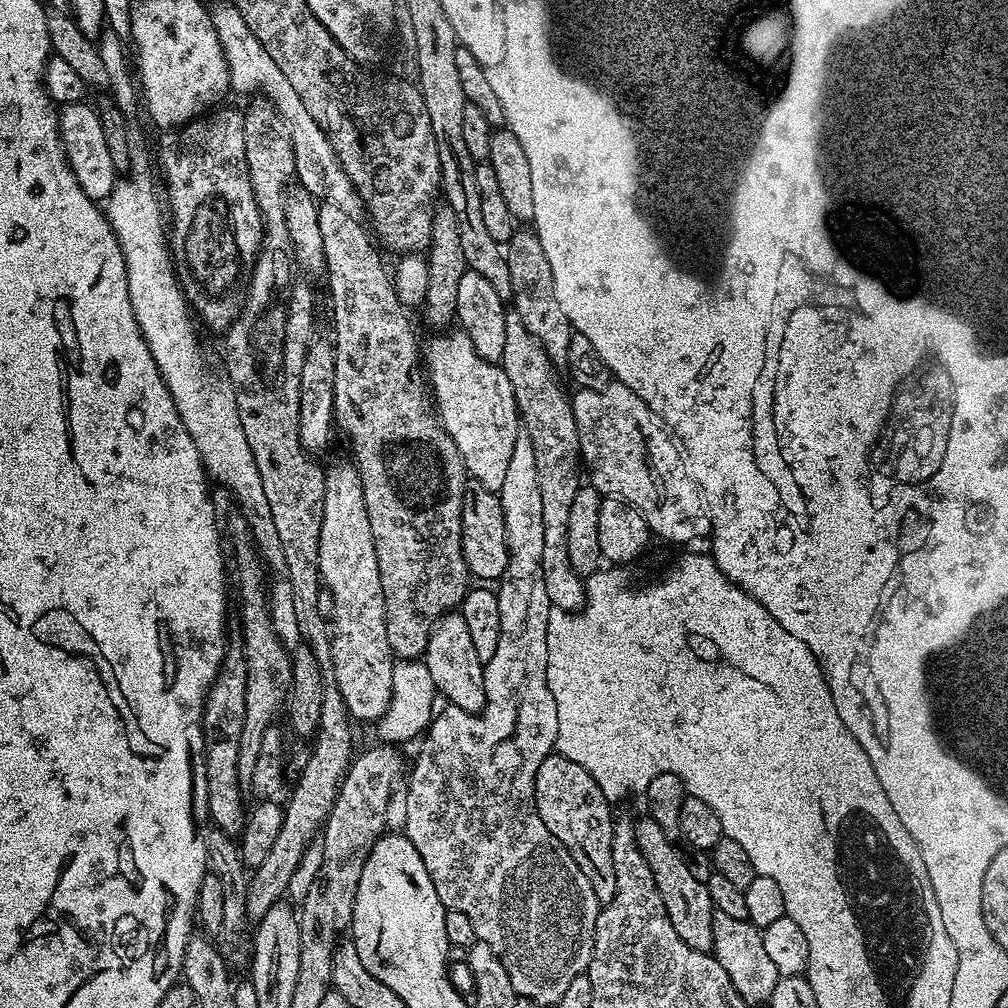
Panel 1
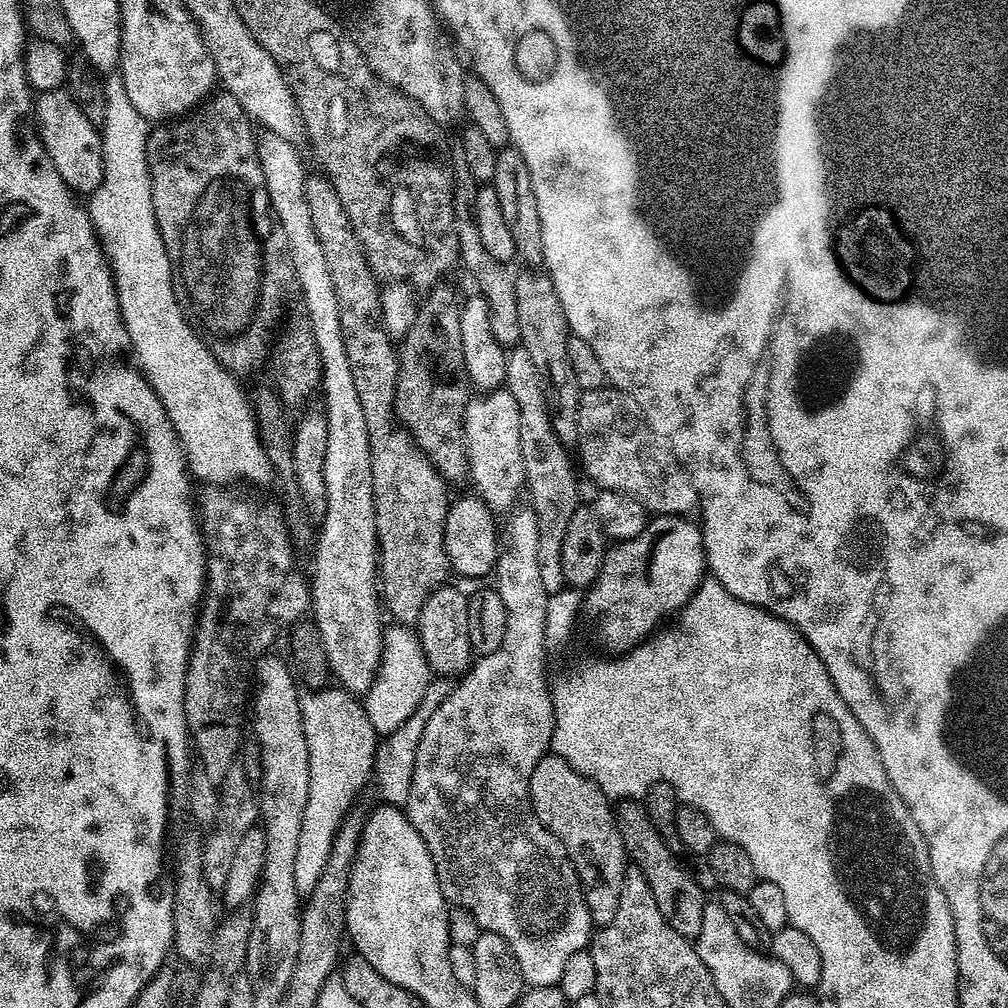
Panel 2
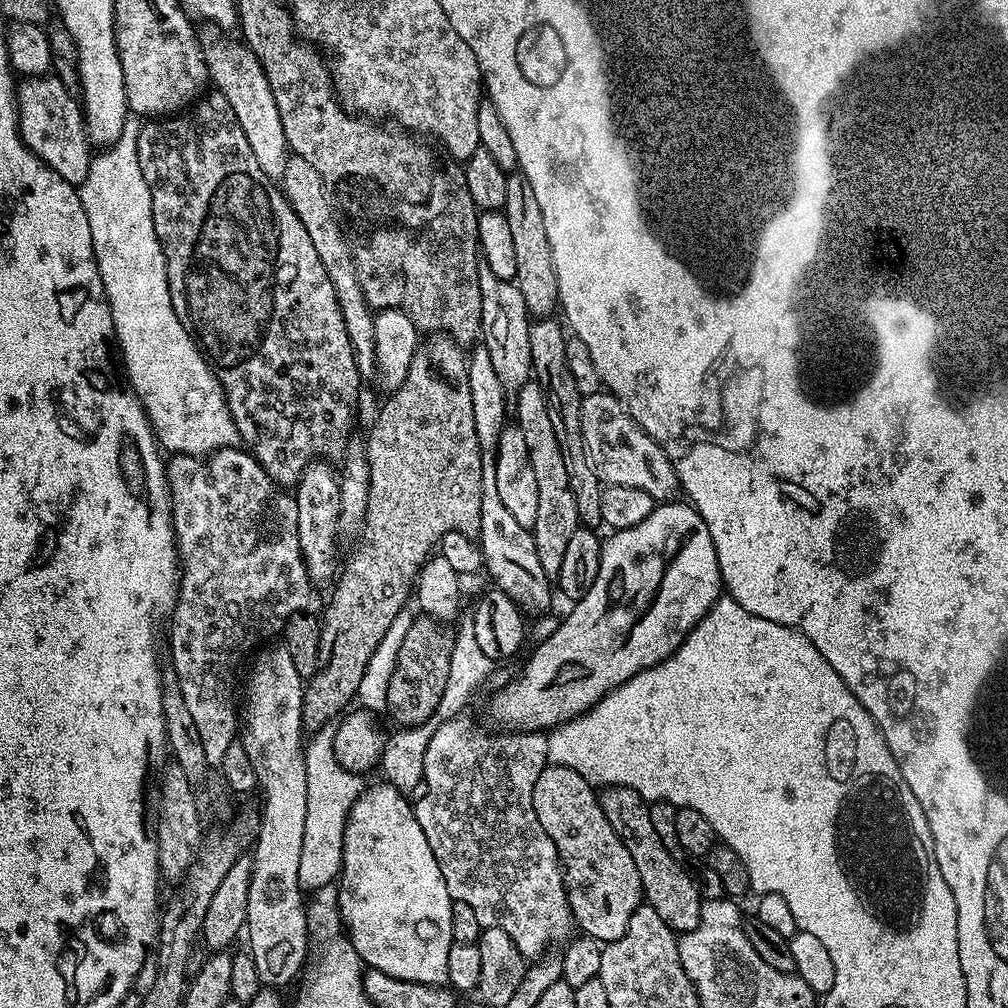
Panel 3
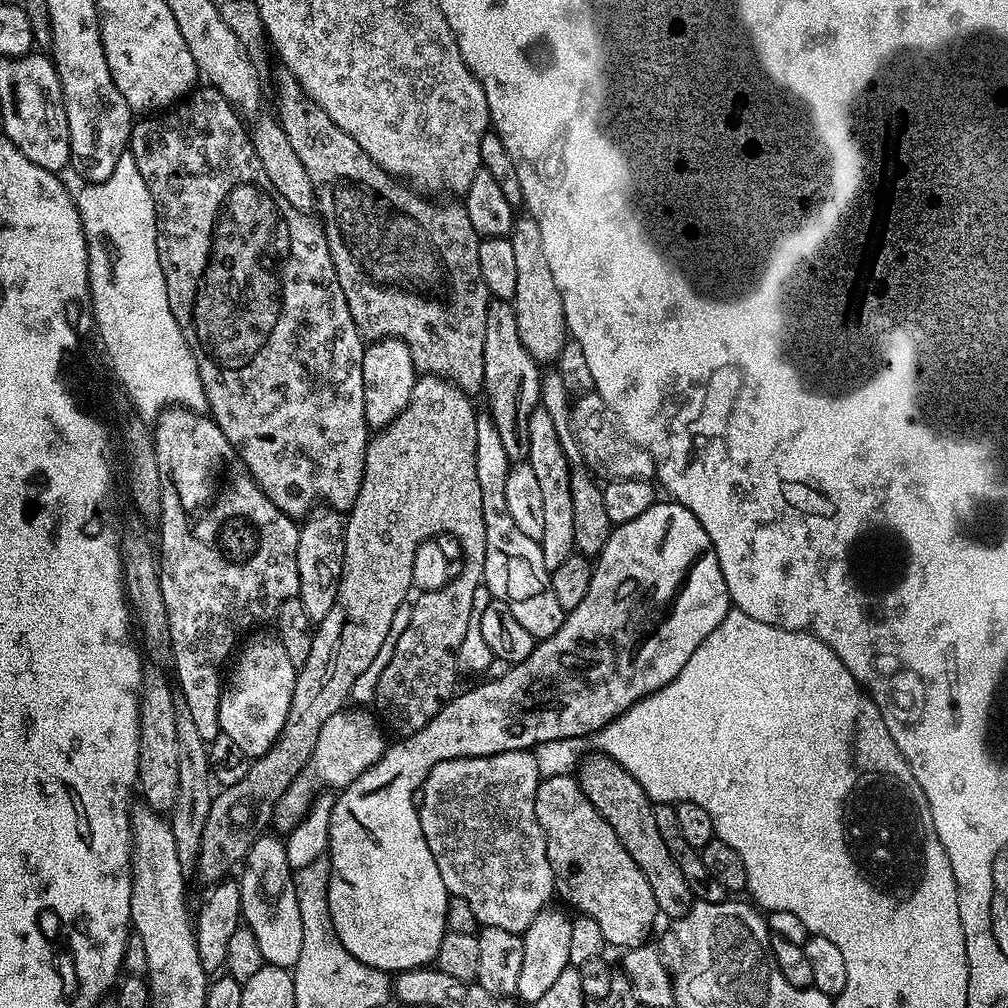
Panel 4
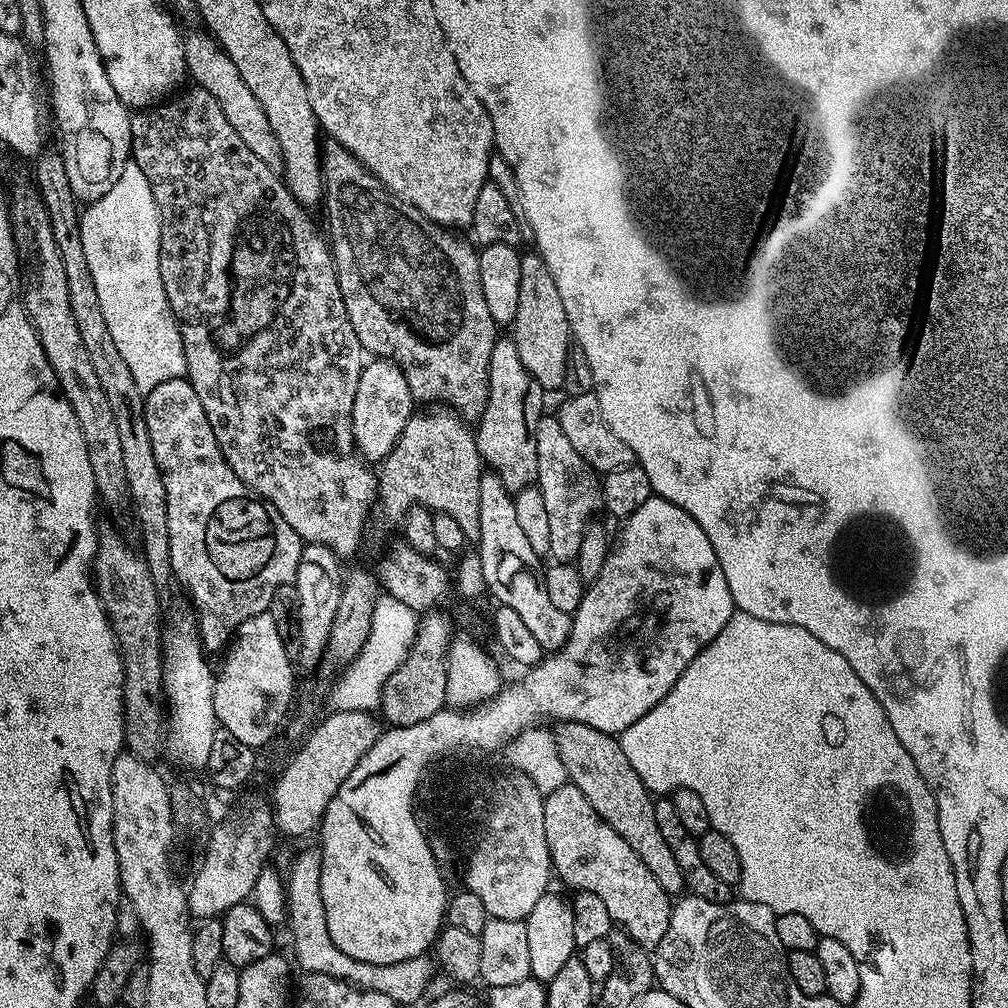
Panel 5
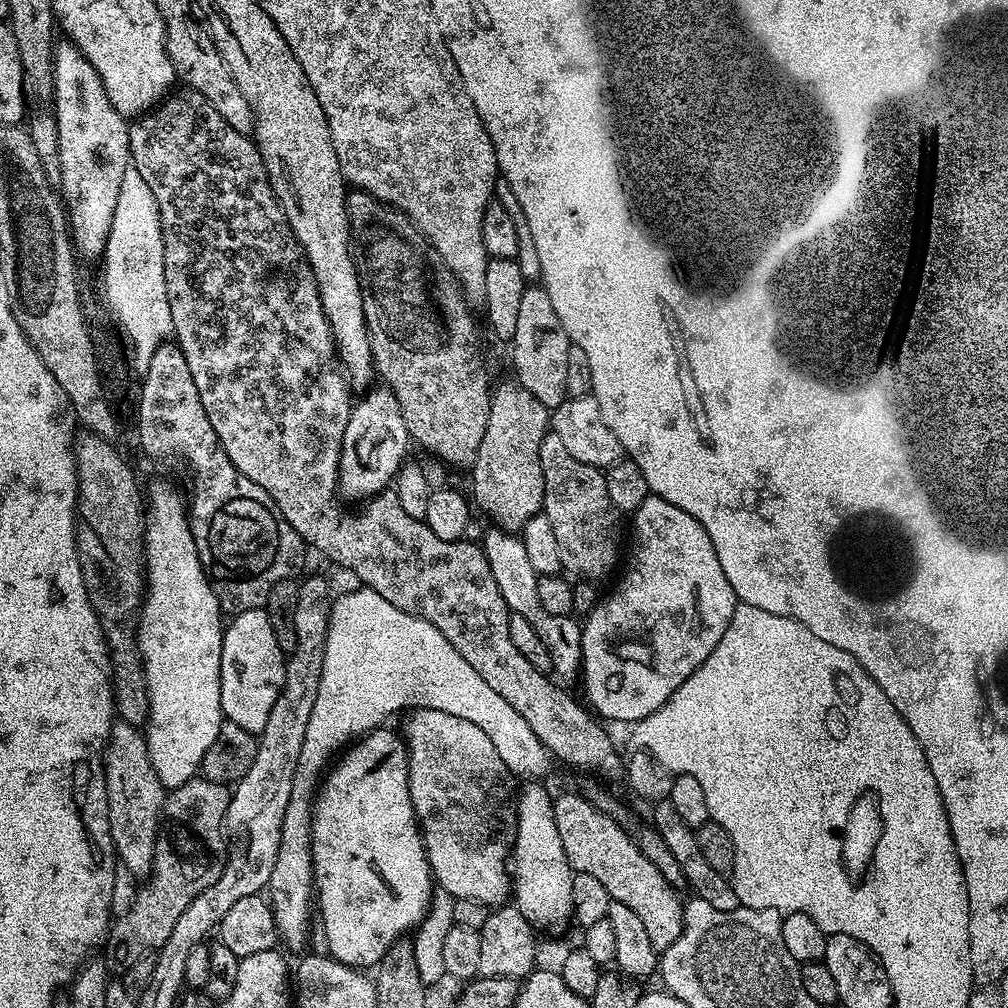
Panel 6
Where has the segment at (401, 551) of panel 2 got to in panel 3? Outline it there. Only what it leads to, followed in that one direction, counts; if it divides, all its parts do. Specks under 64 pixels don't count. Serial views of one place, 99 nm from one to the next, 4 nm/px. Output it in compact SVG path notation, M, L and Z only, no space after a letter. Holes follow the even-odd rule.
M289 155L286 162L286 170L282 177L282 191L294 214L298 214L298 222L306 226L306 234L310 234L310 242L314 242L314 250L318 253L318 258L322 258L322 266L326 266L326 274L330 282L334 284L338 310L342 310L342 322L346 322L346 334L354 350L356 368L360 371L361 377L371 377L376 371L376 355L374 354L376 317L373 309L368 307L366 294L362 294L362 286L358 286L358 274L354 270L354 258L348 245L348 237L334 211L332 197L329 196L322 178L318 175L318 170L314 170L314 166L306 162L306 158L294 155Z

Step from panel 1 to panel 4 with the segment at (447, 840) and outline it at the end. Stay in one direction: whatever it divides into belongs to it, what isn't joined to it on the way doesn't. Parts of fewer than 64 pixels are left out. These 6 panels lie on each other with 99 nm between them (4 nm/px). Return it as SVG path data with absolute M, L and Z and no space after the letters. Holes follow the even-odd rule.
M510 750L502 754L459 756L453 760L438 762L438 766L434 766L424 780L422 795L418 800L418 811L422 834L426 834L426 846L430 846L430 854L434 854L434 862L438 862L438 874L442 874L442 882L446 882L446 890L452 896L466 898L466 902L470 902L470 906L474 909L474 918L478 918L478 922L483 927L498 926L498 930L523 934L534 922L535 916L549 907L551 900L548 899L553 899L556 883L554 874L550 870L550 858L546 858L546 838L542 834L542 826L538 826L538 814L534 814L534 798L541 779L535 751Z

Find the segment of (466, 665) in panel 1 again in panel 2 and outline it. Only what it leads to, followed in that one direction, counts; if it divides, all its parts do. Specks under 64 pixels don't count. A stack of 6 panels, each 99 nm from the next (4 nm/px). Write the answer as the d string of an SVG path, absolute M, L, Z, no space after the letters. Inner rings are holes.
M453 586L435 588L426 598L426 606L422 606L422 614L416 619L414 628L419 633L421 648L433 673L440 678L459 678L468 671L474 660L472 643L470 642L470 626L468 625L468 596L460 593Z

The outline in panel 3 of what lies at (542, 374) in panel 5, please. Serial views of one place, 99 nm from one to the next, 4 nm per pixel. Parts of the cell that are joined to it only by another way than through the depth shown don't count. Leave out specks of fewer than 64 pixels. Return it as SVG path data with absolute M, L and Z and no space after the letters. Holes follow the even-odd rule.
M522 171L511 173L506 182L506 202L502 209L506 223L510 225L510 235L514 241L514 251L518 270L514 283L522 290L522 298L526 298L529 313L536 318L548 318L557 311L560 295L558 294L558 278L554 270L554 258L550 254L550 238L546 238L546 222L542 218L542 210L534 199L534 190L530 186L530 178Z

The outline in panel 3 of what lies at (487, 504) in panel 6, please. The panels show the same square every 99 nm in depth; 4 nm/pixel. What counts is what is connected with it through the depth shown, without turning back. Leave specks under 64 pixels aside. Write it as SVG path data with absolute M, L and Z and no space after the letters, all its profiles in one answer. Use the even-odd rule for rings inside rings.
M483 266L478 270L478 290L482 293L482 322L480 323L482 346L490 354L490 362L494 365L498 378L502 378L504 391L515 394L523 384L533 379L529 343L531 323L526 298L522 298L522 290L518 290L516 283L506 278L498 278L498 274L493 274L490 269Z

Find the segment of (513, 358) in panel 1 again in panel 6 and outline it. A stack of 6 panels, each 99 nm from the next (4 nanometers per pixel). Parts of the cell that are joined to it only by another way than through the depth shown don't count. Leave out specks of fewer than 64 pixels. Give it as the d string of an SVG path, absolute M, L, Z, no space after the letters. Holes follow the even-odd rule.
M549 431L540 444L540 461L544 475L544 506L542 514L550 518L550 526L554 526L554 535L558 541L558 550L562 554L561 569L573 572L573 577L600 582L603 576L612 572L616 559L620 556L620 520L622 514L610 502L610 494L606 494L604 473L594 466L586 466L586 462L578 462L578 458L570 458L566 454L566 446L558 439L558 434Z

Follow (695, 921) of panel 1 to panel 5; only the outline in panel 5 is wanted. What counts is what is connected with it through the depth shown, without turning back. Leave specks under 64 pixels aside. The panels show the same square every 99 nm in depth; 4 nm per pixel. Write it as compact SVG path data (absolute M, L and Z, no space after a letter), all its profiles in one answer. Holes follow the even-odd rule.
M560 722L555 728L556 749L565 777L586 794L586 802L590 802L596 813L630 845L630 850L646 862L646 868L654 874L662 890L669 894L683 893L682 870L658 831L658 818L654 818L653 793L649 792L642 778L638 778L638 770L630 766L630 758L626 758L619 739L611 732L594 730L594 726L585 724Z

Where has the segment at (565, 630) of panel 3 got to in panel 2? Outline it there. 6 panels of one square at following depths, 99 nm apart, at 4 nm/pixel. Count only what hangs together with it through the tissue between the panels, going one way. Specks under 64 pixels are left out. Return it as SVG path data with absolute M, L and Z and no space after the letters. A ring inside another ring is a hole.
M656 514L642 534L613 543L605 551L602 570L583 597L582 612L592 619L592 628L602 647L624 652L653 635L669 617L686 607L705 579L701 525L688 516Z

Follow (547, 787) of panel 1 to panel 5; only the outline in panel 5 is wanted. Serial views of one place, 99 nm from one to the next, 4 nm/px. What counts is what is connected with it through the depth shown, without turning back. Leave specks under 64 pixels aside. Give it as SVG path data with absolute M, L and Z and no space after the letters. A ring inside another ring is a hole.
M565 782L545 795L544 833L548 853L552 859L552 871L558 880L560 876L561 882L576 892L598 894L598 898L606 902L606 910L610 910L613 925L627 932L634 943L640 944L643 948L655 950L670 926L673 906L670 894L662 890L662 886L658 886L654 874L650 874L650 870L646 868L646 862L642 862L642 858L638 858L638 854L630 850L630 845L596 813L594 806L586 802L586 794L582 794L578 786Z

